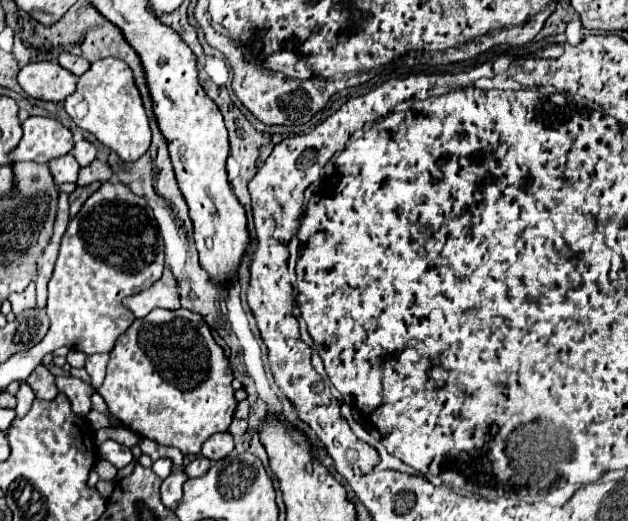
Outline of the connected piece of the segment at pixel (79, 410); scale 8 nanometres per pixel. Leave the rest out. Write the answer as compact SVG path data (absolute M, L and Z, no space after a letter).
M60 376L60 378L56 378L56 386L62 394L68 396L74 414L86 416L92 410L90 396L94 394L94 388L90 384L82 382L78 378L72 378L72 376Z

